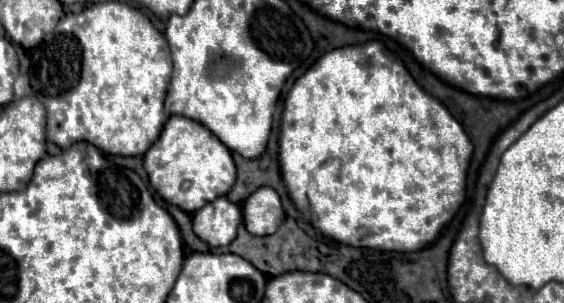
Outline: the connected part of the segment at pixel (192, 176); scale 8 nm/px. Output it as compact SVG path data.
M184 116L168 118L160 138L144 156L144 168L154 190L184 212L196 212L218 196L226 196L236 182L236 166L230 150L206 126Z

